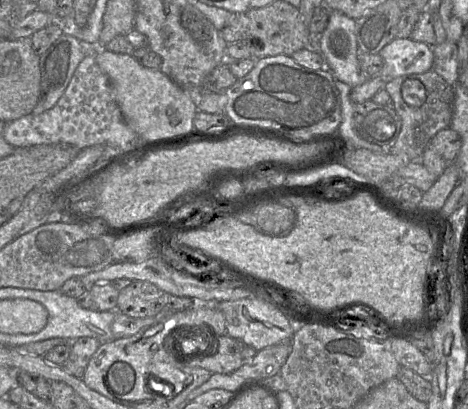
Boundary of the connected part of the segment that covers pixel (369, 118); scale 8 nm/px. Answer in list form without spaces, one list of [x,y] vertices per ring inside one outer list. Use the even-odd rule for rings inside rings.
[[[371,99],[354,105],[354,130],[370,143],[379,146],[392,146],[401,130],[401,119],[393,107],[373,102]]]

